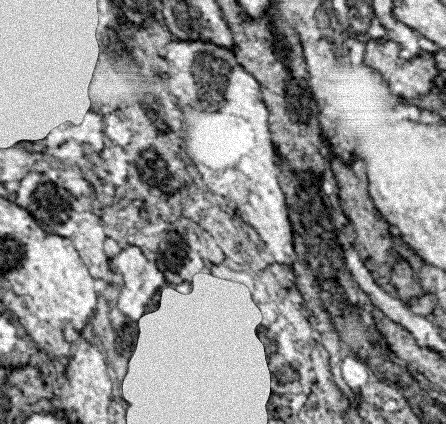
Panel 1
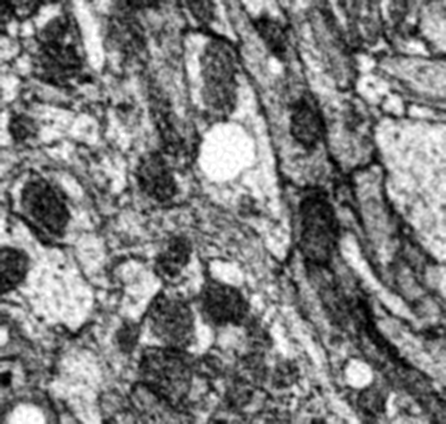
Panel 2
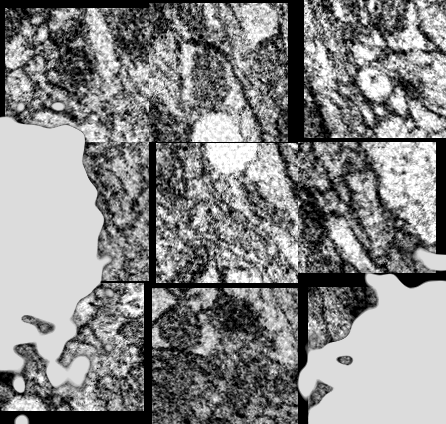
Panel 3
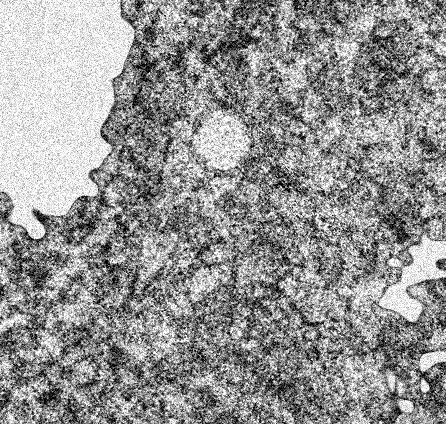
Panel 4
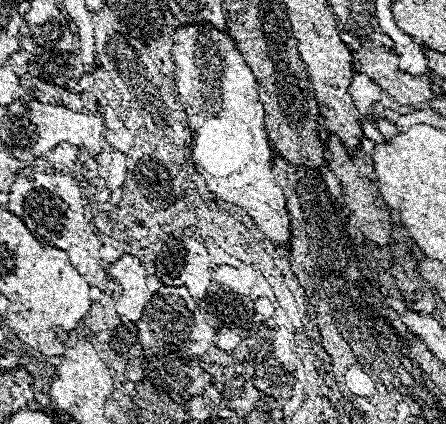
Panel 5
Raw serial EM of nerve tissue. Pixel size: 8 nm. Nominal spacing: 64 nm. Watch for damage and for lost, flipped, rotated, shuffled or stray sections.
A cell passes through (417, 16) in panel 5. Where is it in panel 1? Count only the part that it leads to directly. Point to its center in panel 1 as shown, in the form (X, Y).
(439, 11)

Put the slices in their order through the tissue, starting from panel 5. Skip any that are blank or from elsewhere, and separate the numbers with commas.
5, 1, 2, 3, 4

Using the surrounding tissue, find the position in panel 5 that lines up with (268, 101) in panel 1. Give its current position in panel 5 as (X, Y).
(265, 101)

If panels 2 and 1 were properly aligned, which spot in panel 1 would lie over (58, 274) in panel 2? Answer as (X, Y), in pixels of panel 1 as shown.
(59, 262)

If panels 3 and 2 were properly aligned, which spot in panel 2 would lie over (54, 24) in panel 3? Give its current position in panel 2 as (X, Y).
(39, 21)

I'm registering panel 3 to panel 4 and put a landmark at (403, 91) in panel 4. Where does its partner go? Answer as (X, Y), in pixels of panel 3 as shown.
(50, 97)

